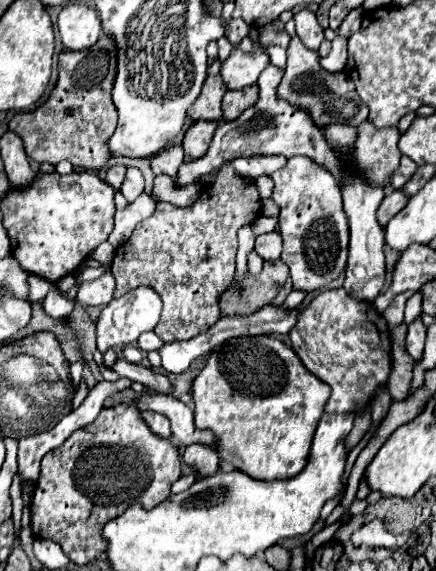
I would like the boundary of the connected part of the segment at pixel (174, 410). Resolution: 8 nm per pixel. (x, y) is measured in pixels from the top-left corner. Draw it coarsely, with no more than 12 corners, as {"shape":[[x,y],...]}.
{"shape":[[144,395],[140,411],[166,415],[180,445],[212,445],[210,431],[196,429],[192,409],[170,395]]}

